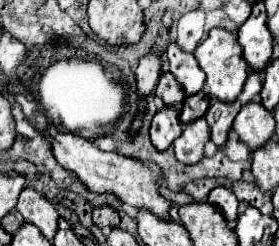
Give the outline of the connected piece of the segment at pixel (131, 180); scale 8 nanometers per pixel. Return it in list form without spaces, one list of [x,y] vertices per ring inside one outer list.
[[[58,132],[52,136],[52,152],[54,152],[54,158],[58,160],[58,164],[72,170],[86,184],[88,190],[114,192],[116,196],[122,198],[124,204],[130,204],[136,208],[146,208],[148,212],[156,214],[162,220],[172,220],[170,218],[172,204],[158,192],[160,178],[162,178],[160,166],[146,162],[146,160],[122,156],[118,152],[98,150],[90,140],[76,136],[76,134],[68,134],[68,132]]]

